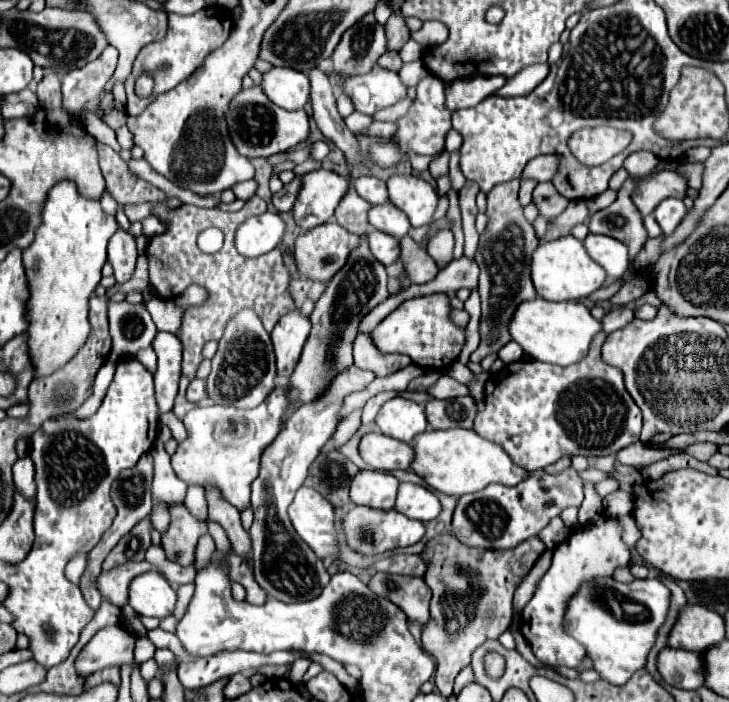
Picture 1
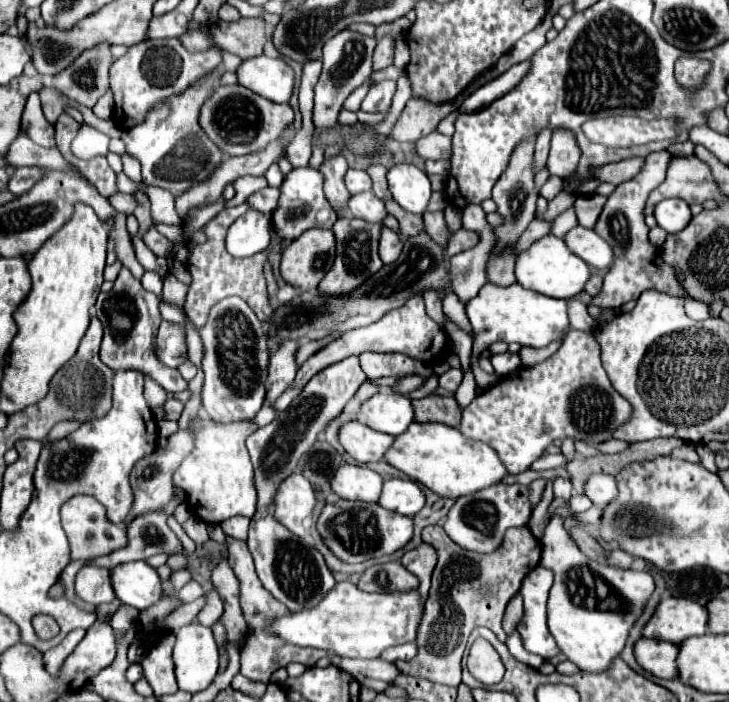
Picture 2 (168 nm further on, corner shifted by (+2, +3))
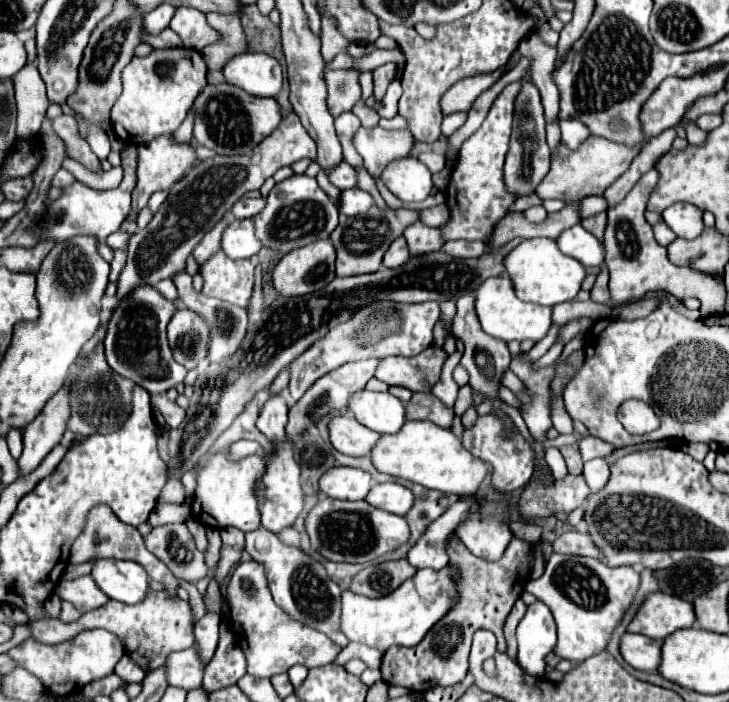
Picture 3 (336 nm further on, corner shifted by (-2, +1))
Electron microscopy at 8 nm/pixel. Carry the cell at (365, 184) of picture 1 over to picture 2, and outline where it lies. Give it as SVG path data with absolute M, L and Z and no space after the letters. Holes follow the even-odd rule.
M349 168L347 174L345 174L345 184L347 184L351 194L373 190L373 182L371 182L371 178L369 178L369 174L365 170L351 170Z

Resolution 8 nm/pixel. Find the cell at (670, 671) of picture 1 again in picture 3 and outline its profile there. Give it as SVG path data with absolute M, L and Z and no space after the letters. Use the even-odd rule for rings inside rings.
M625 632L619 642L619 652L635 670L657 670L661 662L661 642L643 634Z

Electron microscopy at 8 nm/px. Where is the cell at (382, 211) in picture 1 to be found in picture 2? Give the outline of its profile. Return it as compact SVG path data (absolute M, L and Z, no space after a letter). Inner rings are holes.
M361 192L361 194L351 196L347 212L349 212L349 216L361 218L371 224L383 224L383 220L389 216L385 202L379 200L373 192Z

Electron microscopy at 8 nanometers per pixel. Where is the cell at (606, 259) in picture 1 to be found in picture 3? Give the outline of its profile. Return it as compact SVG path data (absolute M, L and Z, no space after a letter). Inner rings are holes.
M579 224L563 230L563 234L557 236L557 246L563 254L579 260L583 266L601 266L605 258L603 244Z

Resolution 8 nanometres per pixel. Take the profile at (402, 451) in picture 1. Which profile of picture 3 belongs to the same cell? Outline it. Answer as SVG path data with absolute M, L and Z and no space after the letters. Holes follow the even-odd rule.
M335 416L329 422L329 438L337 452L347 456L369 456L379 434L361 426L351 416Z

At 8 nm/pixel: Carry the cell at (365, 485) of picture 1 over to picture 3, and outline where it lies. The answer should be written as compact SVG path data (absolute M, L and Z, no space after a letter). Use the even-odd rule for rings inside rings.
M333 466L319 478L319 490L337 500L363 500L371 488L371 476L357 468Z

